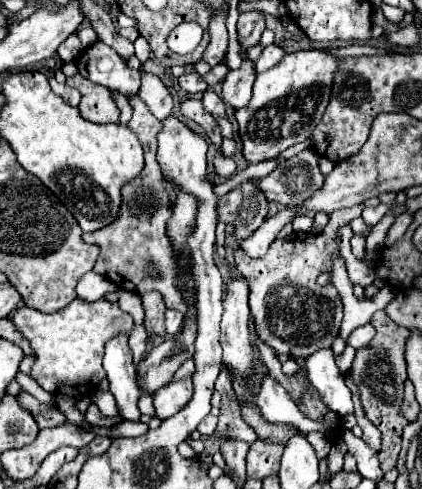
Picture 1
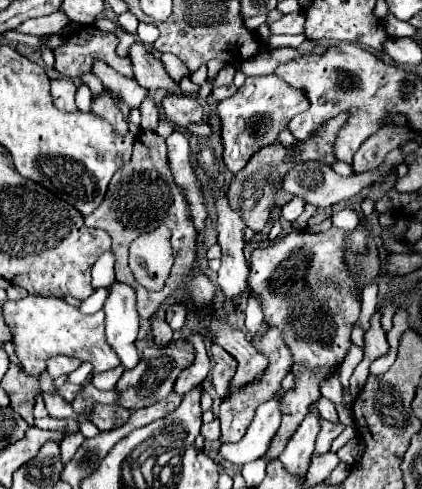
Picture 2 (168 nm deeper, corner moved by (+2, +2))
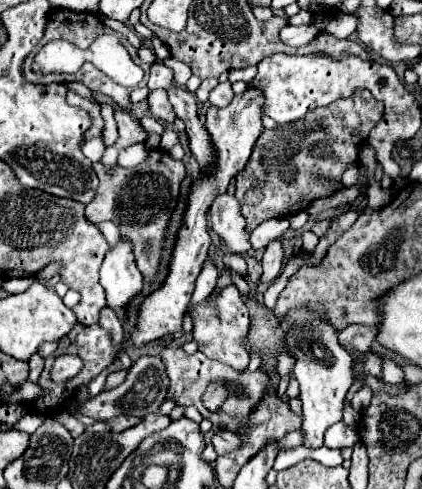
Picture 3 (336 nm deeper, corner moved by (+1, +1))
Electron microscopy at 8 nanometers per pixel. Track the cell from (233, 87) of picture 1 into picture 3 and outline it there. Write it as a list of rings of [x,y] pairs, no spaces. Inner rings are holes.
[[[229,82],[219,84],[219,86],[211,92],[211,96],[209,96],[209,102],[211,102],[213,106],[217,106],[217,108],[227,106],[231,100],[233,100],[233,88],[231,88]]]

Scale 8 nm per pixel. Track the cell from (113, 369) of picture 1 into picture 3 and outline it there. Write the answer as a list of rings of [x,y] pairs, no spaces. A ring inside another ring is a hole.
[[[119,236],[119,242],[105,254],[101,286],[107,292],[107,306],[117,312],[119,320],[123,320],[127,302],[143,288],[143,276],[133,258],[133,244],[123,236]]]

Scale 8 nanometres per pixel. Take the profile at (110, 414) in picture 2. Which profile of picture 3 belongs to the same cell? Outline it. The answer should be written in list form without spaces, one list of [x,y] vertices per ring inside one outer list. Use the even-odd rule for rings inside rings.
[[[117,416],[117,420],[111,420],[111,426],[113,426],[113,432],[125,432],[127,428],[139,424],[141,418],[135,418],[135,416]]]

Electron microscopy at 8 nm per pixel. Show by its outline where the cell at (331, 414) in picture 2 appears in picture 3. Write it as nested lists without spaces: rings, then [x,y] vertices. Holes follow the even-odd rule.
[[[343,422],[333,424],[325,432],[325,446],[327,448],[345,448],[345,446],[355,446],[359,442],[359,432],[353,428],[347,428]],[[349,432],[349,436],[347,436]]]

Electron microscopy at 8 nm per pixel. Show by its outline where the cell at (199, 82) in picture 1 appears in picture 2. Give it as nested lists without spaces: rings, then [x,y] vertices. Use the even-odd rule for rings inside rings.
[[[162,55],[162,63],[168,71],[168,75],[172,75],[172,79],[176,79],[176,83],[180,83],[184,77],[190,77],[192,73],[188,71],[188,67],[174,55]]]

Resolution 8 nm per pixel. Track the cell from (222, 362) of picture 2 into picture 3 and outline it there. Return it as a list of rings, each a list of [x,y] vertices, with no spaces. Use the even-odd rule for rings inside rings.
[[[235,284],[225,286],[219,294],[215,304],[209,304],[209,298],[205,298],[199,306],[191,308],[193,318],[193,340],[199,344],[199,350],[215,358],[223,364],[229,364],[233,370],[245,370],[249,364],[249,352],[247,352],[247,332],[249,332],[249,312],[247,306],[241,300],[241,294]]]

